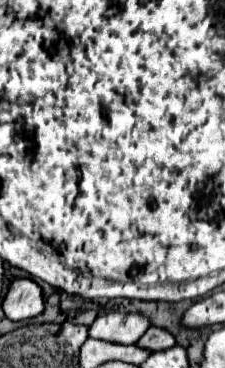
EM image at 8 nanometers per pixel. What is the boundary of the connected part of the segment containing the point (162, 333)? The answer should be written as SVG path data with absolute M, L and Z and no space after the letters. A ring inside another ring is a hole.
M151 326L139 340L137 340L139 346L143 348L151 348L151 352L159 352L159 350L165 350L165 348L171 348L175 346L175 336L171 336L171 332L167 332L165 328L157 328L157 326Z

